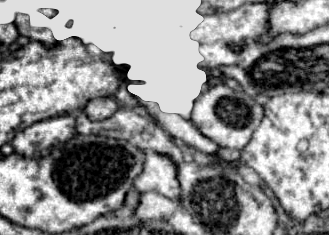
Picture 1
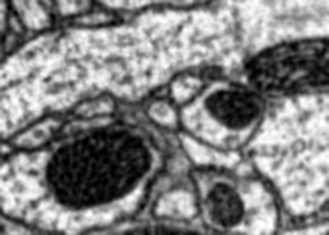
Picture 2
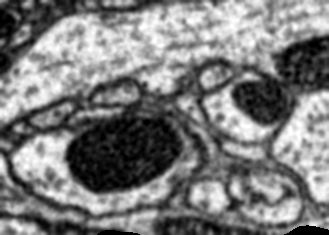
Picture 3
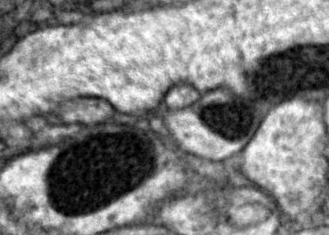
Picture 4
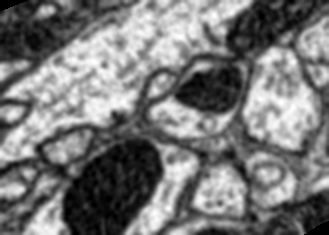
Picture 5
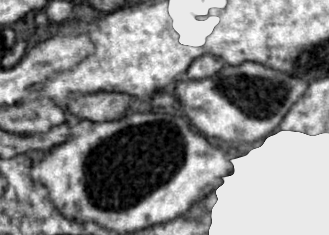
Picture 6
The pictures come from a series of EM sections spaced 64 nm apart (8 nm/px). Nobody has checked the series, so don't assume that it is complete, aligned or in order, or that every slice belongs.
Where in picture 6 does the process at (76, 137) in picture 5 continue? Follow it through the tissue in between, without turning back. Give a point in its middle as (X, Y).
(96, 107)

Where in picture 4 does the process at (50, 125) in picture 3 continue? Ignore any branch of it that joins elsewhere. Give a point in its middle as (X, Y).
(16, 137)

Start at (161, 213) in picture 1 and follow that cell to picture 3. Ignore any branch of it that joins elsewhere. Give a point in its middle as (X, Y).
(211, 196)

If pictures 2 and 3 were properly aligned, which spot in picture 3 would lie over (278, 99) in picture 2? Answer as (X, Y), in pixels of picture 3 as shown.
(305, 95)

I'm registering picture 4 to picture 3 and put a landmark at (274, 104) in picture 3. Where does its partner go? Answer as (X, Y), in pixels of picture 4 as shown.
(241, 122)

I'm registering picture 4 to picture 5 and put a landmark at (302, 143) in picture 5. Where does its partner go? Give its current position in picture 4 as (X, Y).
(298, 193)

